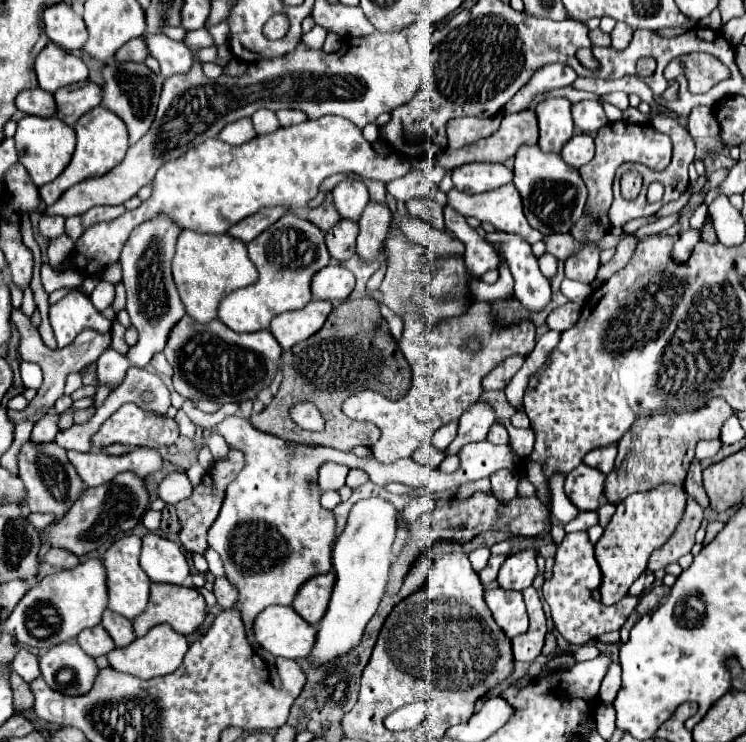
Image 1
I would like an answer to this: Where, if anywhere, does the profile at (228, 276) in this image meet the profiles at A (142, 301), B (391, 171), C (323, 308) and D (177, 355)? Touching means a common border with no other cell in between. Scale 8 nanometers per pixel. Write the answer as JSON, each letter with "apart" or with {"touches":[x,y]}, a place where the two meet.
{"A":{"touches":[172,275]},"B":{"touches":[204,232]},"C":"apart","D":{"touches":[199,322]}}

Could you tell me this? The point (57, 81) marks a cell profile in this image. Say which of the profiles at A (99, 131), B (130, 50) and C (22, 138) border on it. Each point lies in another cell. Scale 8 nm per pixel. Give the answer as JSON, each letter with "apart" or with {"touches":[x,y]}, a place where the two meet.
{"A":"apart","B":"apart","C":"apart"}

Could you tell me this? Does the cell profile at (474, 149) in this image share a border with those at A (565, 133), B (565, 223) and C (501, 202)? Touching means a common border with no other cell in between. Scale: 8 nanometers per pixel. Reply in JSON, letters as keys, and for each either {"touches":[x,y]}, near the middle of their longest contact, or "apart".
{"A":{"touches":[537,125]},"B":{"touches":[523,144]},"C":"apart"}

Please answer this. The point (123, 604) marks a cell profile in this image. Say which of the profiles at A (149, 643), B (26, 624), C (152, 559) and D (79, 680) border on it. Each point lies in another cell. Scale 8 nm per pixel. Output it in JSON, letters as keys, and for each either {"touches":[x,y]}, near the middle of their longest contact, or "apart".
{"A":"apart","B":{"touches":[105,581]},"C":{"touches":[140,565]},"D":"apart"}

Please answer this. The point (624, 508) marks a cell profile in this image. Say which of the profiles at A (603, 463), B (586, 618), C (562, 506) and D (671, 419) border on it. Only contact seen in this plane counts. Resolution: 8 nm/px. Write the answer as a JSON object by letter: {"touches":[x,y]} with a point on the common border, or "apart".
{"A":"apart","B":{"touches":[598,566]},"C":"apart","D":{"touches":[651,490]}}

